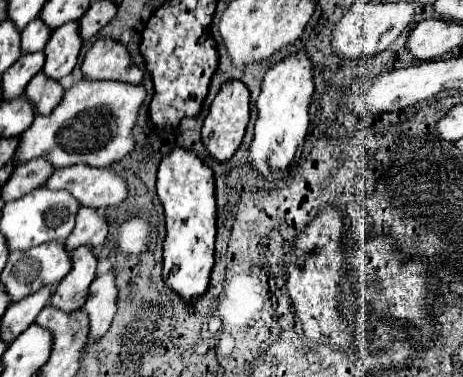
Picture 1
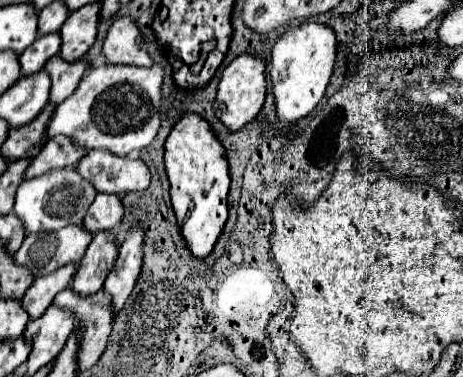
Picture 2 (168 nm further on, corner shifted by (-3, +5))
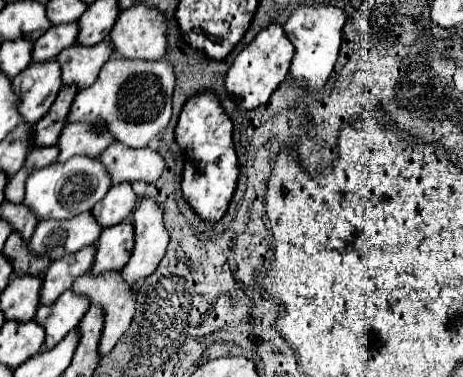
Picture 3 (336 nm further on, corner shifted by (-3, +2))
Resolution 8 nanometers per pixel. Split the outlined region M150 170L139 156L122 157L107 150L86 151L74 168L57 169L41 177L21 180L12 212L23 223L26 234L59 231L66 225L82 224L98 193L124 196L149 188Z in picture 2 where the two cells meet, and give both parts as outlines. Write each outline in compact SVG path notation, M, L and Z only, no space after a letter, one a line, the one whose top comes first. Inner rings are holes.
M107 150L86 151L75 171L94 186L98 193L124 196L149 188L150 170L139 156L122 157Z
M75 168L57 169L41 177L21 180L12 212L23 223L26 234L54 232L66 225L82 224L97 195L94 186L78 175Z

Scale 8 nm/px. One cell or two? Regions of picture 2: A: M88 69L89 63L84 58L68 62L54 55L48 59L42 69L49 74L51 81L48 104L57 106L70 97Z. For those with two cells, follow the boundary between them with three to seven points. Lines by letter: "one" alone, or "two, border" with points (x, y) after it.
A: one

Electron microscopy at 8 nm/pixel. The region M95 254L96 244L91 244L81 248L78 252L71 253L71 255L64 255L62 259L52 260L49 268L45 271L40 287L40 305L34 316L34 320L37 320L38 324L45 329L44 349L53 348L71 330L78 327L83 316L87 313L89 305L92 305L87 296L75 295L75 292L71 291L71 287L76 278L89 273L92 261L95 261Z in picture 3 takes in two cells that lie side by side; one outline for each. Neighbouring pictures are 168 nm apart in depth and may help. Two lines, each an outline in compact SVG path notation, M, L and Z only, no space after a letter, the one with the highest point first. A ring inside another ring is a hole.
M91 244L64 255L62 259L52 260L49 268L43 275L40 287L40 304L51 305L63 294L71 289L75 279L89 273L92 261L95 261L96 244Z
M71 289L63 292L51 305L40 304L34 320L45 329L43 348L53 348L71 330L78 327L89 305L92 305L92 302L87 296L75 295Z

